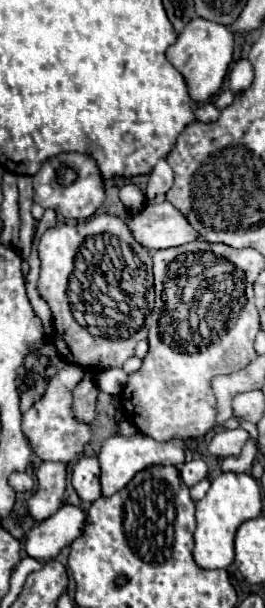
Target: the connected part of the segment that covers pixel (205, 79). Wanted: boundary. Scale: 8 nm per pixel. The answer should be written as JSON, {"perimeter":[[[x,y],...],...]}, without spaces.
{"perimeter":[[[195,17],[179,33],[177,41],[167,49],[167,59],[185,77],[193,101],[197,103],[207,101],[221,89],[221,83],[233,59],[233,45],[235,45],[235,35],[231,29],[223,27],[221,23],[211,23],[209,19]]]}

